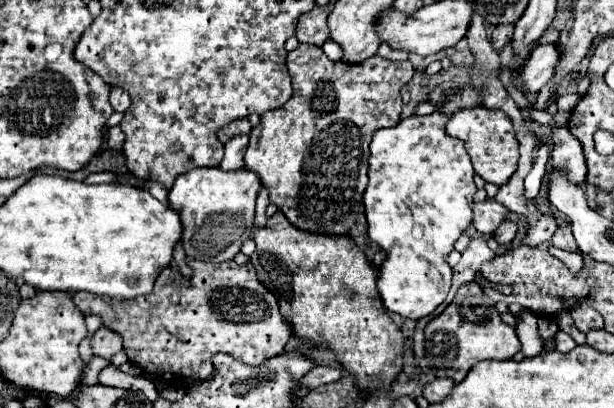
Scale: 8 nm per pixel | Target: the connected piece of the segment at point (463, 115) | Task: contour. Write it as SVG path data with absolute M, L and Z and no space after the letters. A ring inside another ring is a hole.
M485 106L465 108L461 112L455 112L449 118L447 134L453 138L463 140L467 154L471 156L475 172L485 180L493 182L497 186L503 186L511 174L517 170L519 160L519 142L515 138L515 130L511 124L511 118L501 110L489 110Z

